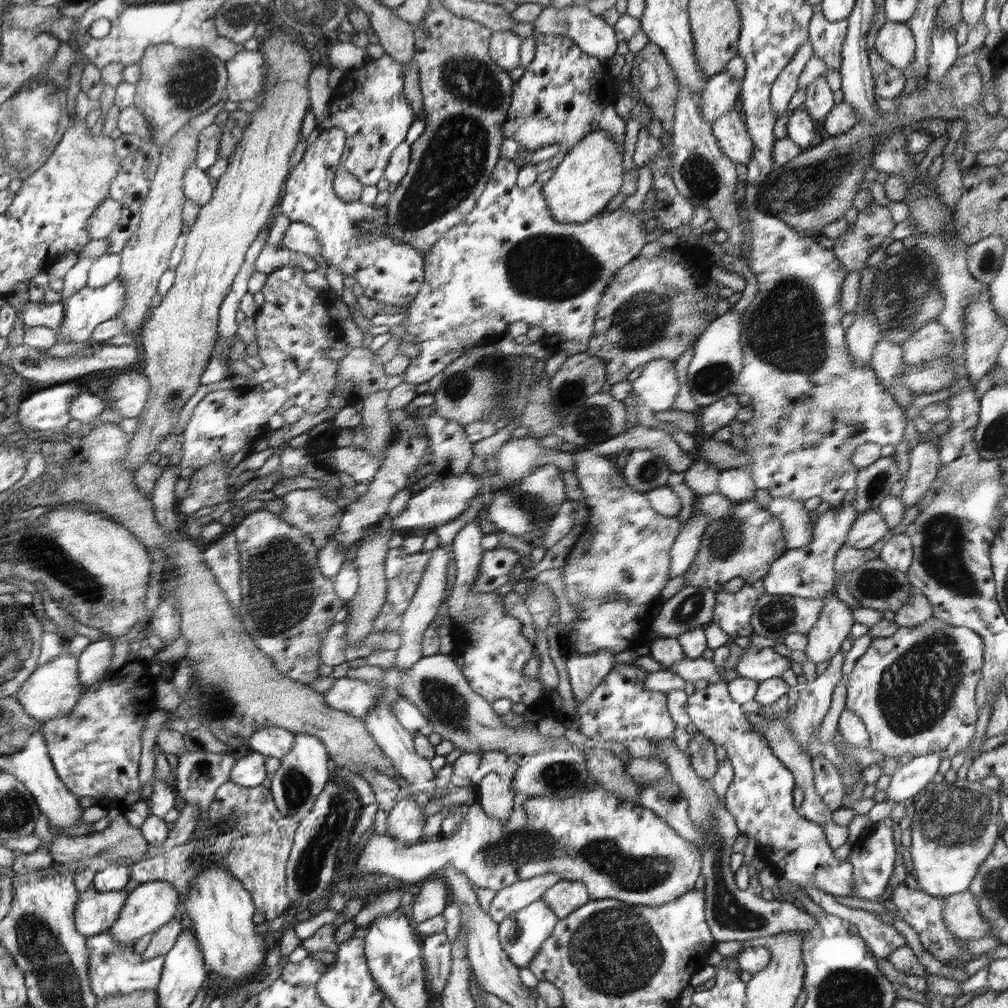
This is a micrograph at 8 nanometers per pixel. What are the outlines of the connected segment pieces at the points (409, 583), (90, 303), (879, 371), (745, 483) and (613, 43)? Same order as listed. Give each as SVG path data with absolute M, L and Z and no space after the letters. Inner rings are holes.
M402 547L389 549L385 558L385 575L387 601L393 608L392 617L406 612L430 559L430 551L408 554Z
M116 277L105 287L96 288L86 285L78 293L66 298L65 319L61 326L59 326L59 330L56 330L59 340L69 343L90 340L98 325L102 325L103 322L113 319L121 312L121 308L125 305L126 292L127 284L122 279Z
M882 338L876 343L869 360L869 365L888 390L894 381L894 376L902 371L904 363L901 343Z
M742 469L720 470L717 493L732 503L753 499L756 490L750 473Z
M575 4L568 6L568 8L562 8L562 10L544 7L542 13L531 25L535 34L568 37L572 43L576 43L578 48L592 57L600 58L611 65L614 65L614 60L616 63L619 62L619 57L616 56L617 41L614 28L609 26L600 16L592 14L588 8Z

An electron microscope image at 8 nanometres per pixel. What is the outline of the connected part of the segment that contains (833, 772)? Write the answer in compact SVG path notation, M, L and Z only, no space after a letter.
M822 755L812 757L813 779L816 792L820 798L832 809L842 807L845 796L845 784L837 766Z

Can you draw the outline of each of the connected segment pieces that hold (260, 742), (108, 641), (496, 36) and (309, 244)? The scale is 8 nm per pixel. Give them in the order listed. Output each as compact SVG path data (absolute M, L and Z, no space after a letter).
M276 726L262 727L254 735L250 735L248 743L254 752L268 758L281 759L290 752L294 744L294 733Z
M106 636L105 639L91 642L83 649L78 665L85 690L105 678L104 674L110 669L110 662L112 662L114 642L114 639Z
M512 31L496 32L490 37L490 58L507 73L520 65L520 45L522 38Z
M291 222L277 247L304 254L307 257L315 257L322 253L320 244L319 236L313 226L303 222Z

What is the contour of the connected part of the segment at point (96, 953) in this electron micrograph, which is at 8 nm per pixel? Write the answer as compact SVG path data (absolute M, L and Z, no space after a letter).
M108 933L87 938L88 976L90 976L91 989L98 998L120 997L144 990L156 991L162 978L164 956L143 960L141 954L134 952L134 945L118 944Z

